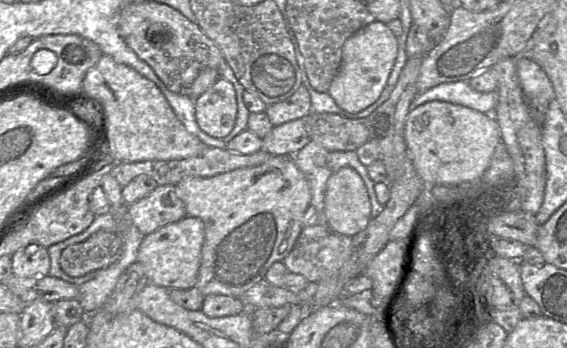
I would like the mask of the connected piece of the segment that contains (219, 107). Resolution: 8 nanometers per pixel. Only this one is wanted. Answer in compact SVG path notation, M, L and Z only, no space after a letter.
M219 79L195 99L195 117L200 129L211 137L225 138L234 128L237 99L233 84Z

